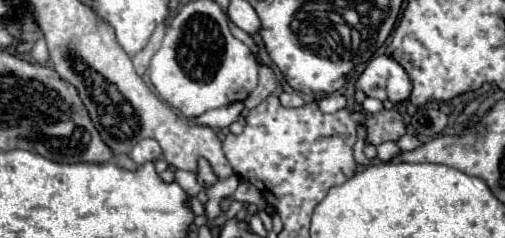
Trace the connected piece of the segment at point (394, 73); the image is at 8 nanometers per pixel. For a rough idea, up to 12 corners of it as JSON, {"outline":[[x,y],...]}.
{"outline":[[395,59],[367,63],[355,89],[367,97],[401,103],[411,79]]}

